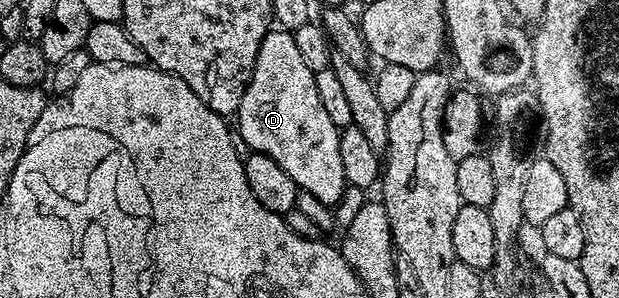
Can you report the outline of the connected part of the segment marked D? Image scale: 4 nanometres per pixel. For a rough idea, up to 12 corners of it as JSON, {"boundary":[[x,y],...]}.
{"boundary":[[270,28],[235,114],[252,152],[333,207],[341,134],[292,32]]}

